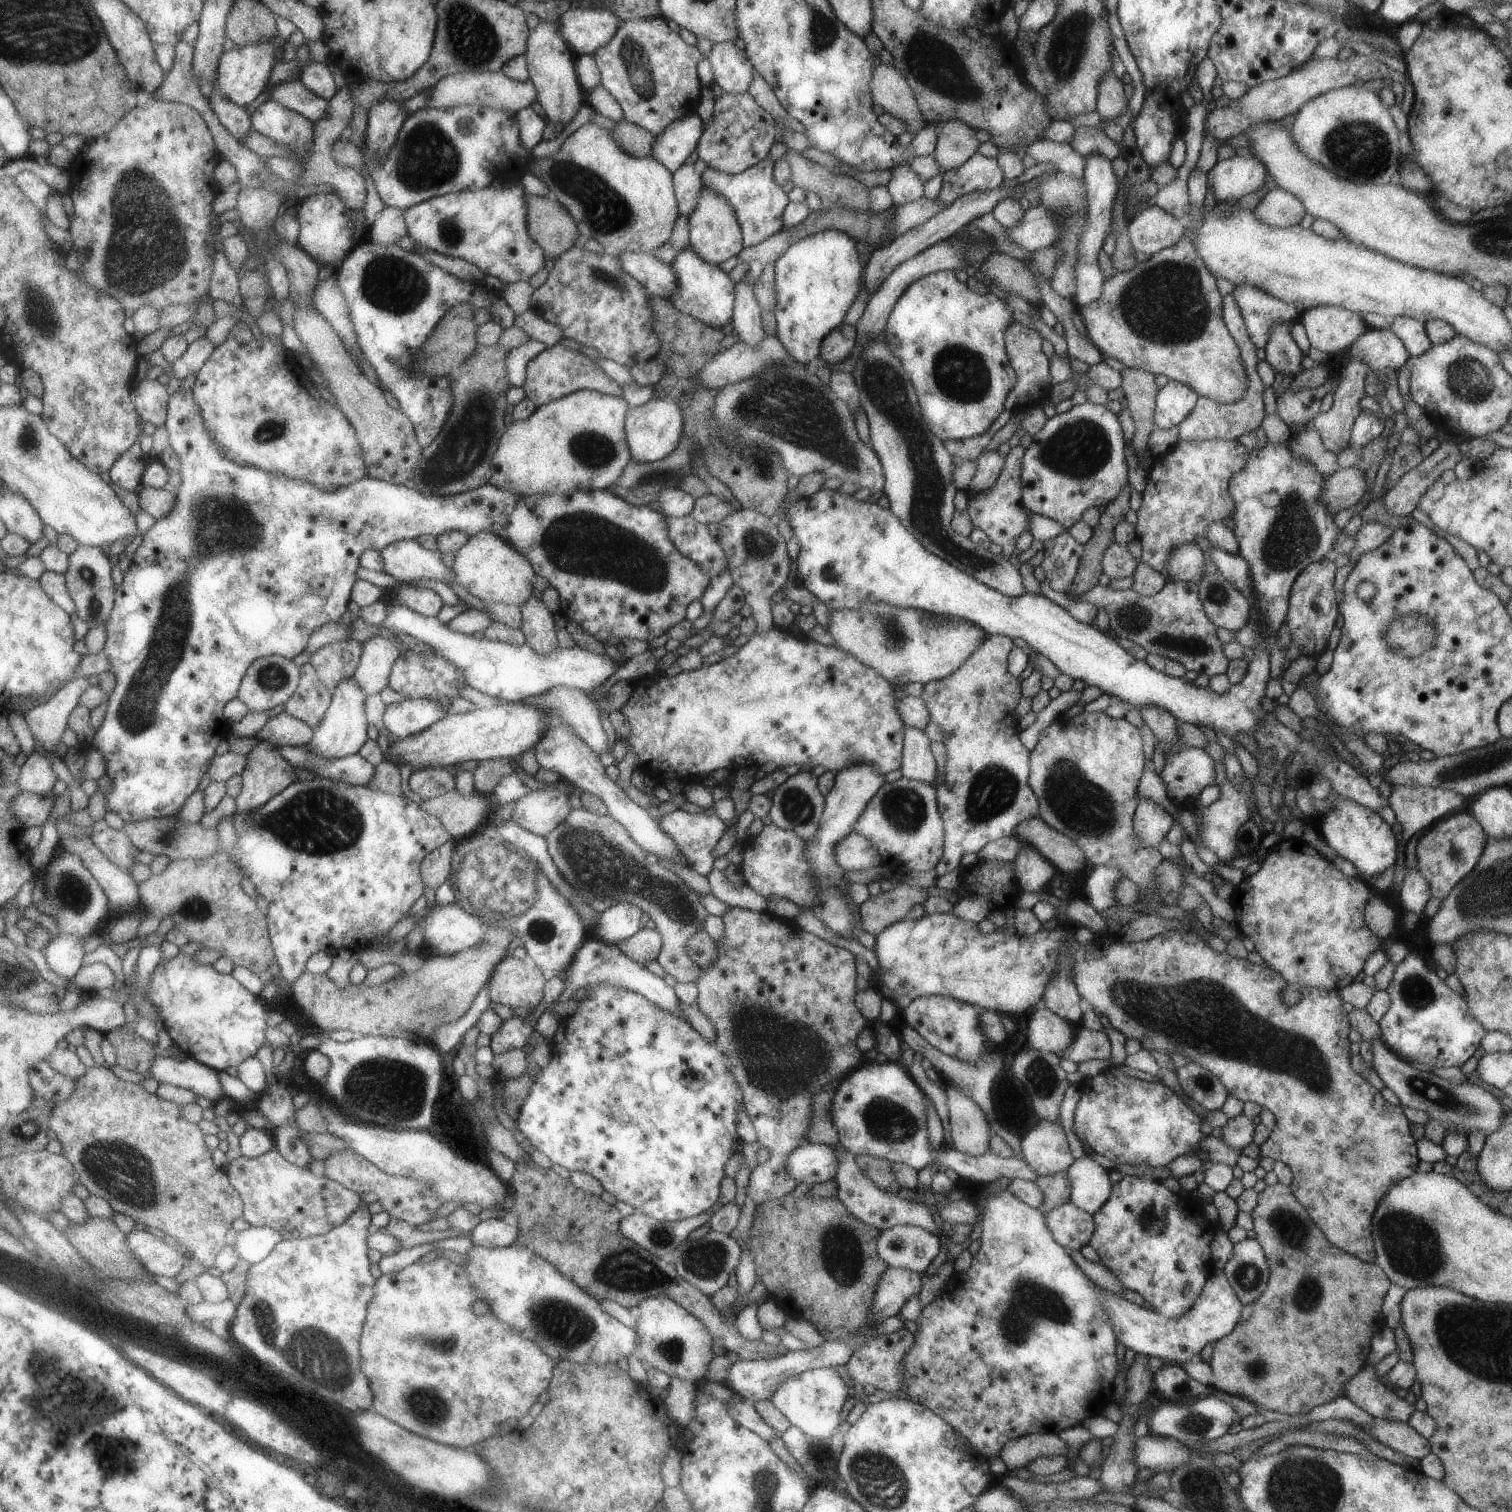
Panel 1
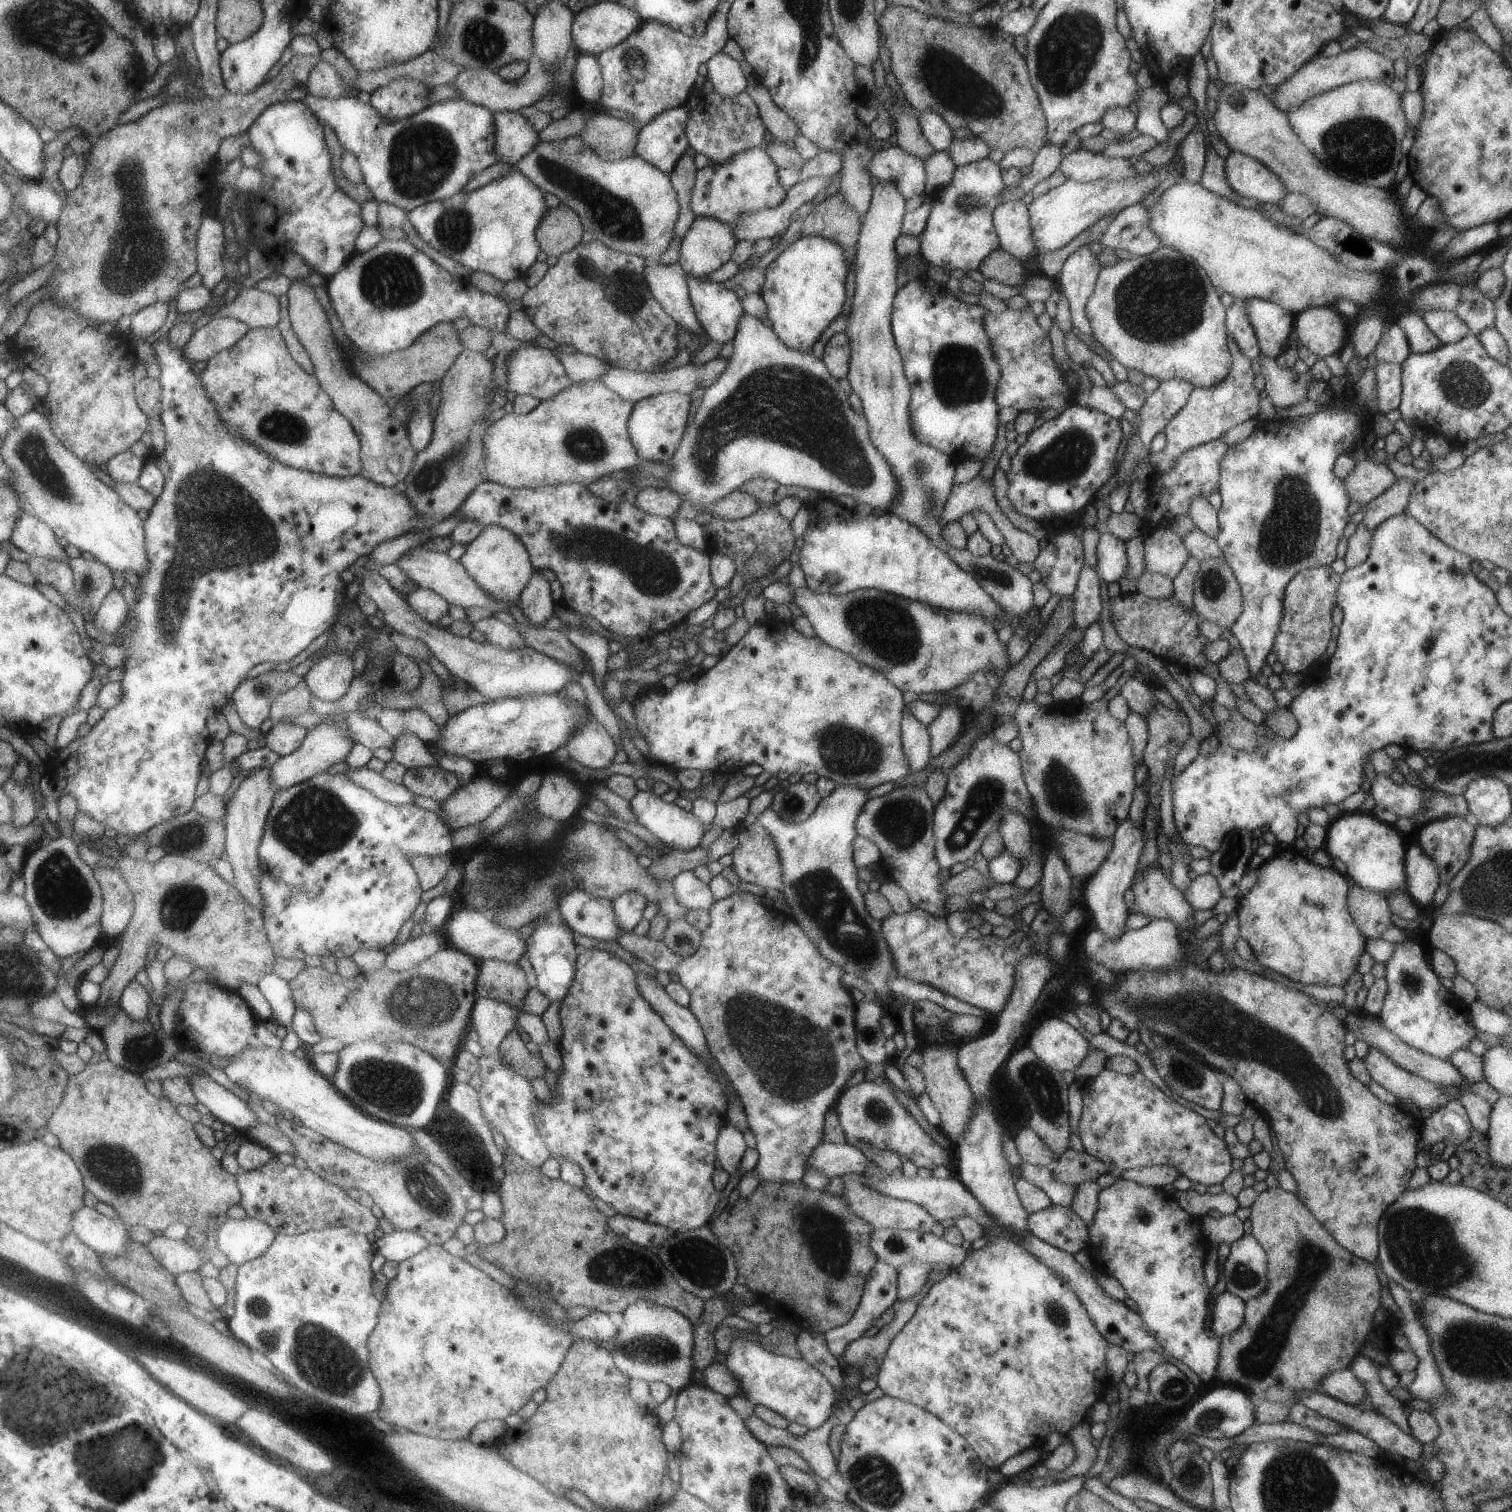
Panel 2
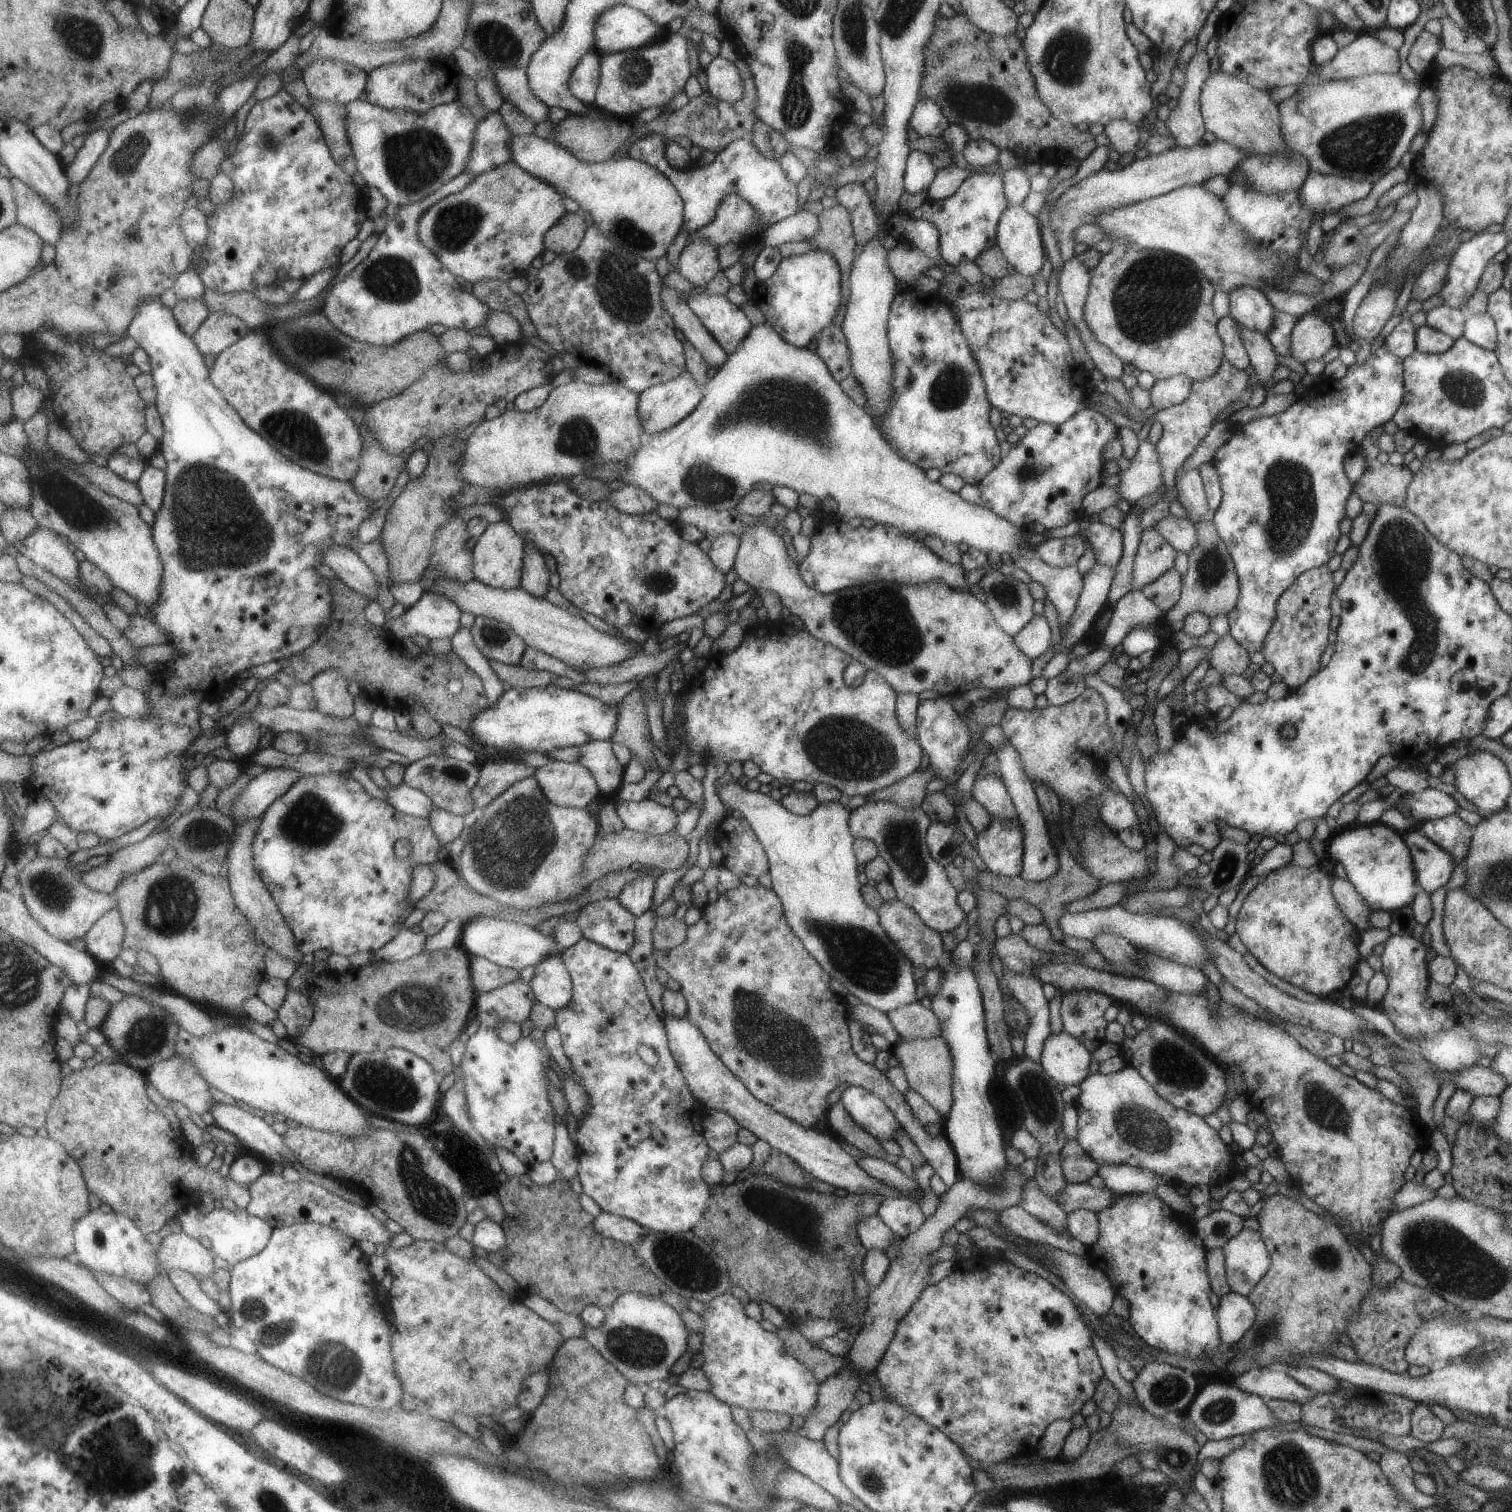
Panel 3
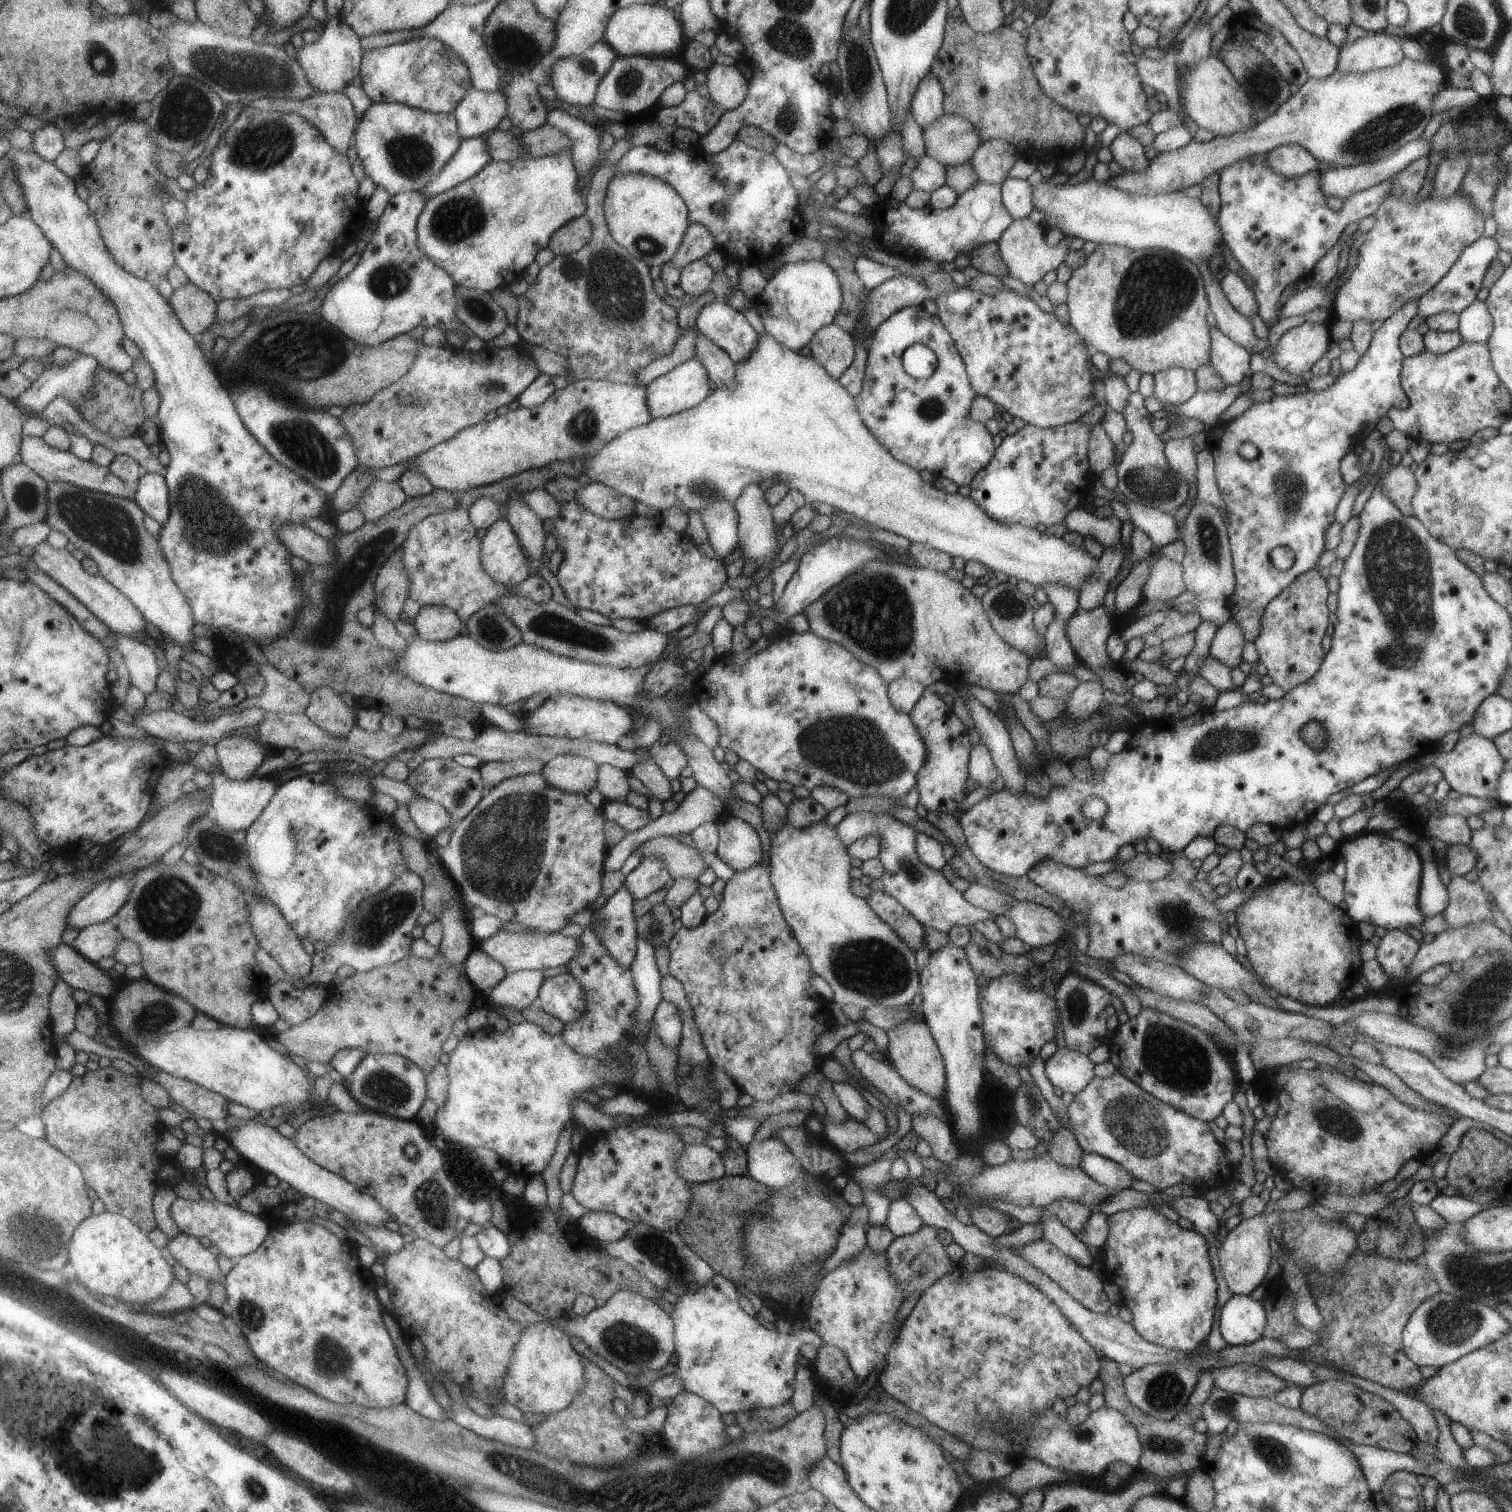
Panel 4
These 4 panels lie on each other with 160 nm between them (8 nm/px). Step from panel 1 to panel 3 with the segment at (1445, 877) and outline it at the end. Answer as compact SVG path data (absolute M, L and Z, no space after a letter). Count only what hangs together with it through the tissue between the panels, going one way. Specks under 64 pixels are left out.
M1452 814L1437 820L1419 823L1421 832L1440 848L1444 848L1457 864L1463 862L1470 849L1473 828L1458 814Z

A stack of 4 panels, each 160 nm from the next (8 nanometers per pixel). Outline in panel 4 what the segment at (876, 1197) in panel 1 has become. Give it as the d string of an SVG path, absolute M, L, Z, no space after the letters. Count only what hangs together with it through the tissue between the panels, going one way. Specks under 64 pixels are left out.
M904 1198L891 1202L885 1224L896 1237L910 1236L924 1226L918 1212Z

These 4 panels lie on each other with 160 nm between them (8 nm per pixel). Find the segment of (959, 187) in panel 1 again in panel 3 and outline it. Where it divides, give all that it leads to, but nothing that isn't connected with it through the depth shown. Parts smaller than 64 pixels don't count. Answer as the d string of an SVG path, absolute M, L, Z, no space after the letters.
M1000 173L968 174L956 194L946 200L928 199L909 213L914 220L928 220L939 233L939 248L948 266L955 268L965 262L974 262L982 252L997 245L998 224L1008 208Z

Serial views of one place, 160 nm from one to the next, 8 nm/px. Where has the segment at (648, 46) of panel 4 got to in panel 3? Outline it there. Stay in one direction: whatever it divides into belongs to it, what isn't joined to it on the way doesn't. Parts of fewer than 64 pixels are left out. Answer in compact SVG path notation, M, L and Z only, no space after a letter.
M627 5L612 6L612 8L604 10L604 14L600 14L600 18L596 20L594 49L599 54L614 54L624 52L624 50L634 50L662 39L668 32L666 28L658 26L652 18L648 18L648 14L644 14L636 8Z

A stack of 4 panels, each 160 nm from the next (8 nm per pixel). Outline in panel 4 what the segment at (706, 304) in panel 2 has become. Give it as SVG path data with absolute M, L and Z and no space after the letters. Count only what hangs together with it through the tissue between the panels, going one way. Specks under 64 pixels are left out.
M717 299L700 310L695 328L724 350L735 364L746 362L758 344L759 335L744 318L744 314L722 299Z

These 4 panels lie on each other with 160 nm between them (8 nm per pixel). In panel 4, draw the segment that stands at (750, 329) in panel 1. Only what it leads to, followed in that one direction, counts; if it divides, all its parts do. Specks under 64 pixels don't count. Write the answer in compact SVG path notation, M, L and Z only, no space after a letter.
M762 334L758 338L756 350L752 352L752 356L746 362L738 362L736 364L736 386L734 388L726 388L720 386L697 406L684 410L670 417L661 417L652 419L648 424L630 428L625 432L620 432L616 438L612 438L602 450L598 450L593 456L583 457L584 461L581 463L583 479L587 482L600 483L620 494L624 494L626 498L632 498L632 501L642 502L649 507L654 507L662 512L673 507L681 508L686 511L700 511L708 508L712 502L717 502L718 499L724 498L728 502L736 503L738 496L742 494L742 490L753 484L754 482L763 485L764 483L786 482L790 489L798 490L803 496L806 496L812 503L817 502L819 505L826 503L836 509L856 516L858 520L862 520L870 525L874 525L877 529L884 529L893 532L898 536L902 536L910 541L910 543L920 543L930 548L938 550L944 554L950 554L952 558L962 558L964 561L976 561L984 564L992 572L1002 572L1008 577L1016 578L1016 580L1026 581L1034 585L1037 589L1042 588L1044 584L1056 584L1060 582L1060 586L1070 586L1072 590L1076 590L1080 594L1084 582L1092 580L1094 576L1094 564L1097 560L1094 556L1090 556L1084 548L1074 548L1070 544L1066 544L1062 538L1055 536L1048 536L1045 532L1039 532L1035 527L1028 527L1020 523L1016 524L1000 524L996 520L992 520L978 504L970 497L960 496L958 493L948 494L938 490L932 482L924 482L922 476L916 470L912 470L910 466L904 465L902 462L896 461L890 452L877 442L876 438L872 436L872 432L864 426L856 404L854 404L854 397L850 396L848 392L840 385L838 380L831 378L828 372L814 360L812 356L803 356L799 352L792 352L786 346L782 346L776 342L770 334Z

